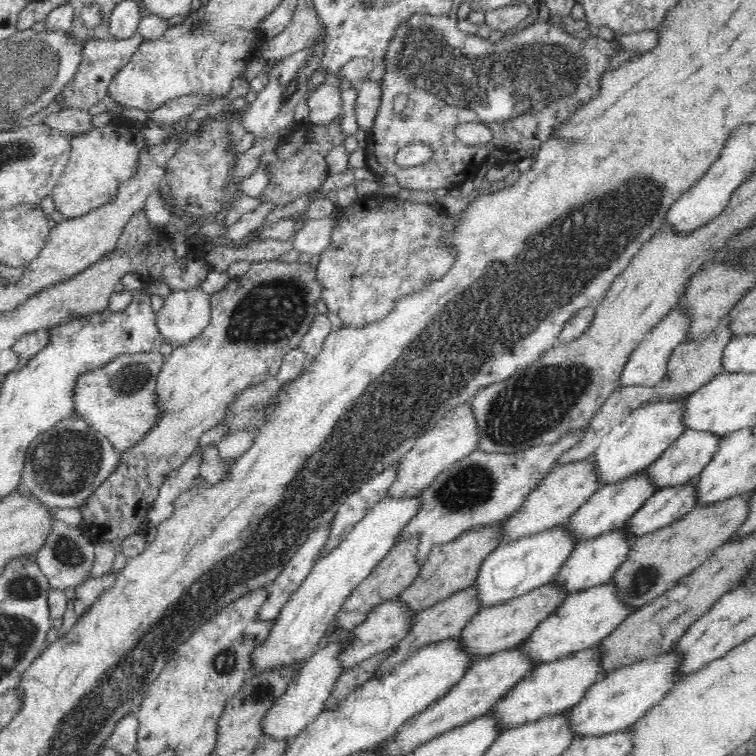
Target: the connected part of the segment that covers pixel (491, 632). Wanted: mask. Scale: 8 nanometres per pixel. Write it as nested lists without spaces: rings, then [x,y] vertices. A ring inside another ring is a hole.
[[[553,581],[522,597],[484,607],[466,623],[458,641],[461,641],[461,646],[465,648],[466,653],[473,654],[478,659],[517,646],[526,640],[538,623],[552,614],[568,596],[569,593],[566,593],[562,587],[556,586]]]

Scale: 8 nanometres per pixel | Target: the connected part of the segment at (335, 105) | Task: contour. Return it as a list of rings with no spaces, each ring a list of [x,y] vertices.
[[[328,80],[309,88],[307,105],[310,109],[310,121],[316,124],[330,124],[341,115],[340,91],[336,82]]]

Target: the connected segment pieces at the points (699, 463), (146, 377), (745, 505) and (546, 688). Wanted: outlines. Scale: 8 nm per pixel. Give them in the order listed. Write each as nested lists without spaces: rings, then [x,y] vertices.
[[[688,429],[675,440],[666,452],[654,464],[646,469],[647,476],[650,476],[652,485],[658,487],[658,490],[666,487],[678,487],[686,485],[697,479],[698,474],[706,469],[706,466],[714,458],[714,454],[719,450],[720,436],[714,433],[702,430]]]
[[[156,352],[118,355],[105,367],[86,371],[77,378],[73,406],[94,430],[104,435],[115,451],[132,450],[143,436],[157,423],[162,416],[157,404],[155,382],[165,360],[163,354]]]
[[[749,493],[736,494],[726,501],[712,502],[710,505],[696,505],[686,516],[672,522],[669,526],[654,530],[648,534],[636,537],[625,561],[613,574],[612,581],[617,586],[622,602],[635,606],[636,610],[646,605],[672,588],[682,577],[694,572],[715,550],[731,540],[743,522],[746,522],[749,512]]]
[[[598,645],[578,650],[578,652],[568,654],[566,658],[536,666],[530,675],[518,681],[513,689],[510,689],[509,693],[489,710],[490,713],[497,714],[502,729],[514,729],[515,726],[537,721],[538,718],[568,711],[582,700],[590,686],[602,678],[602,674],[601,652]]]

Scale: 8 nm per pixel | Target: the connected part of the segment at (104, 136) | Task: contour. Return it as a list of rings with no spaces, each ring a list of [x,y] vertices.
[[[134,121],[122,122],[120,126],[112,122],[112,128],[102,130],[94,127],[86,133],[71,136],[70,141],[69,159],[51,194],[55,210],[65,219],[78,218],[110,202],[117,194],[117,187],[136,173],[138,156],[146,147],[140,126]]]

